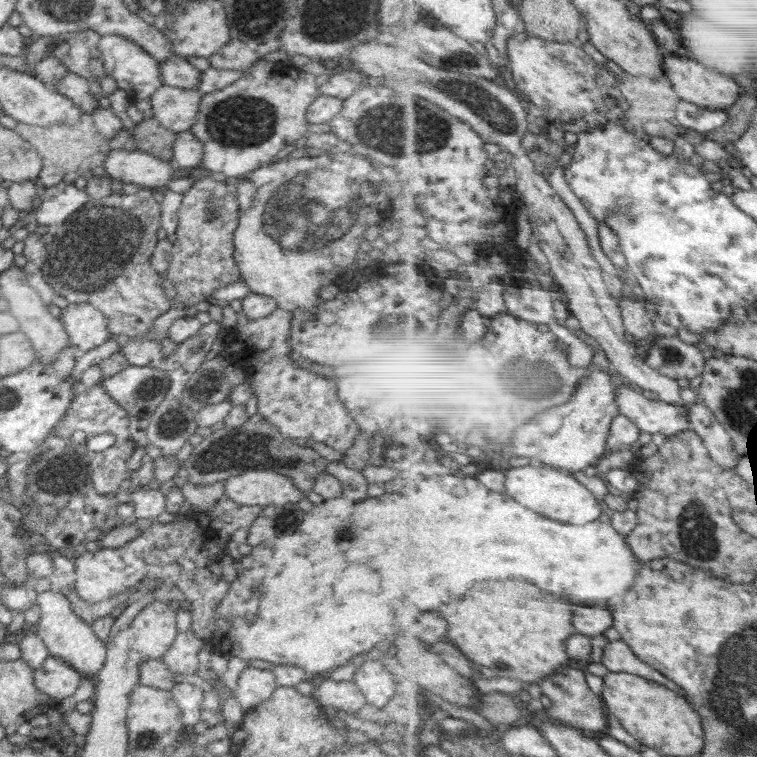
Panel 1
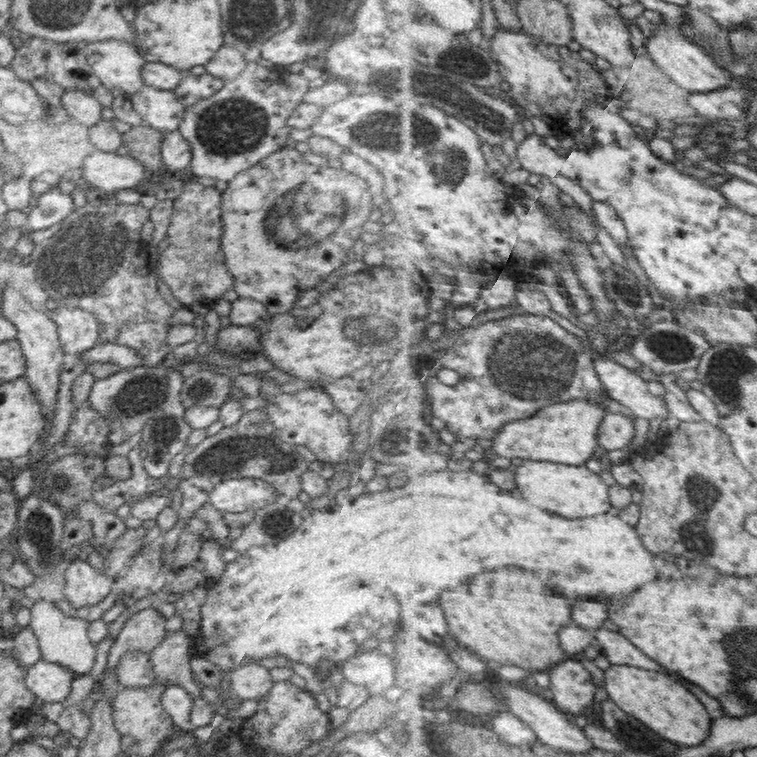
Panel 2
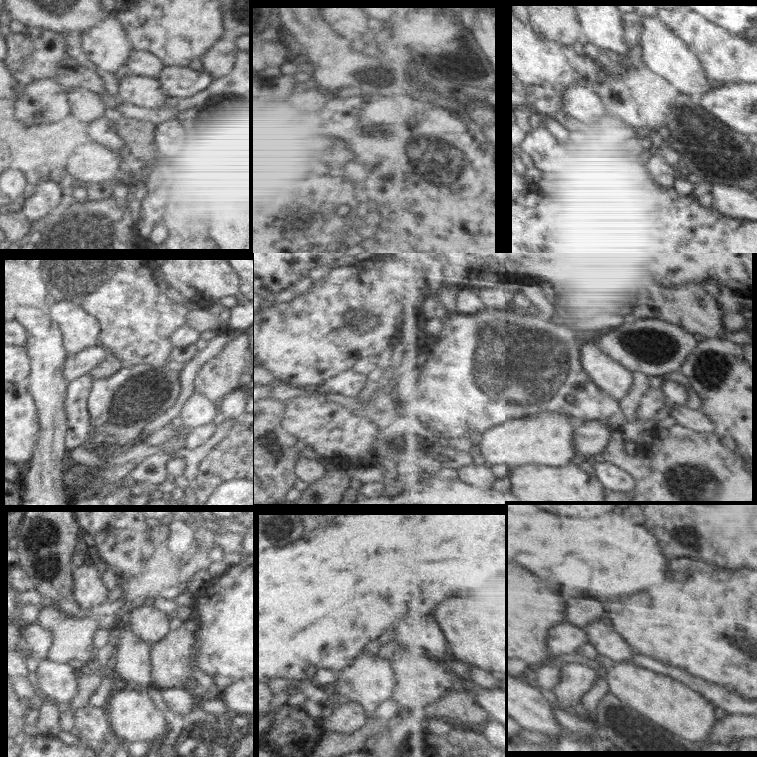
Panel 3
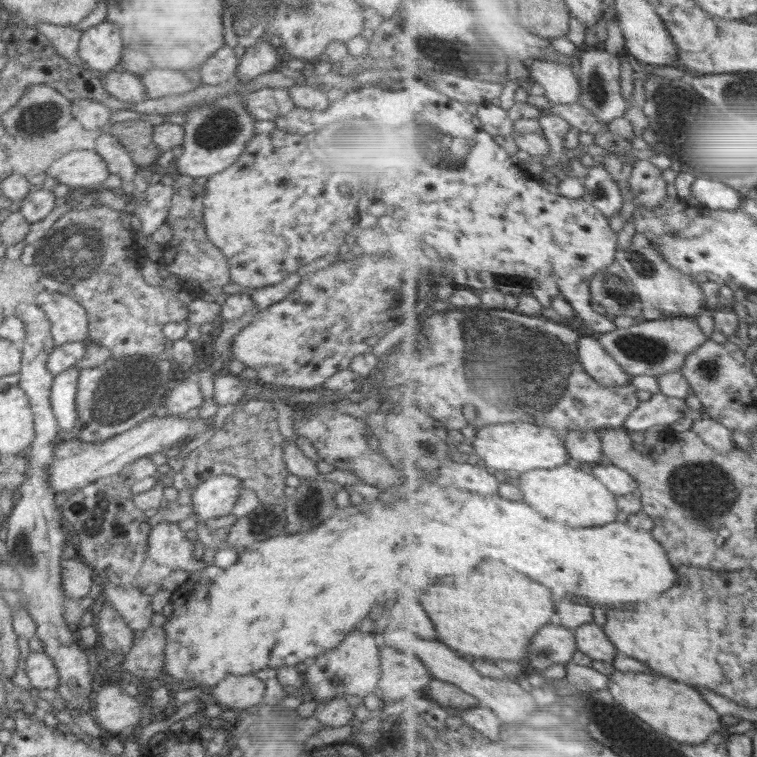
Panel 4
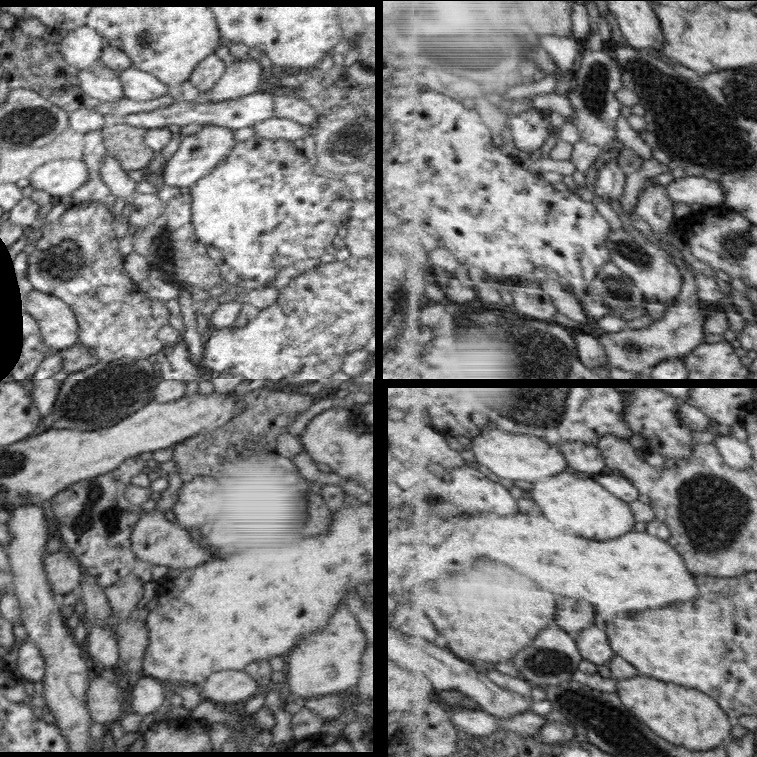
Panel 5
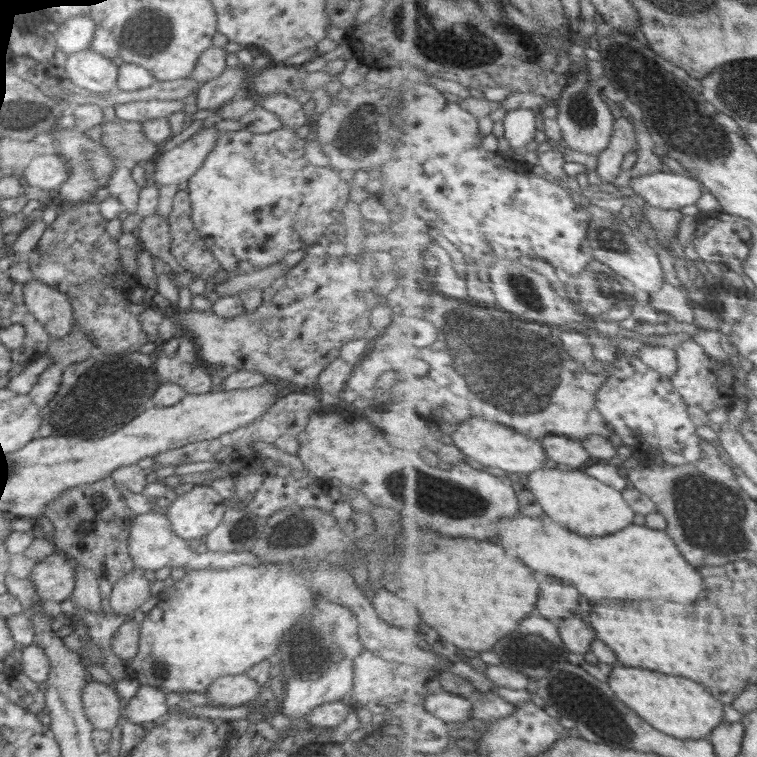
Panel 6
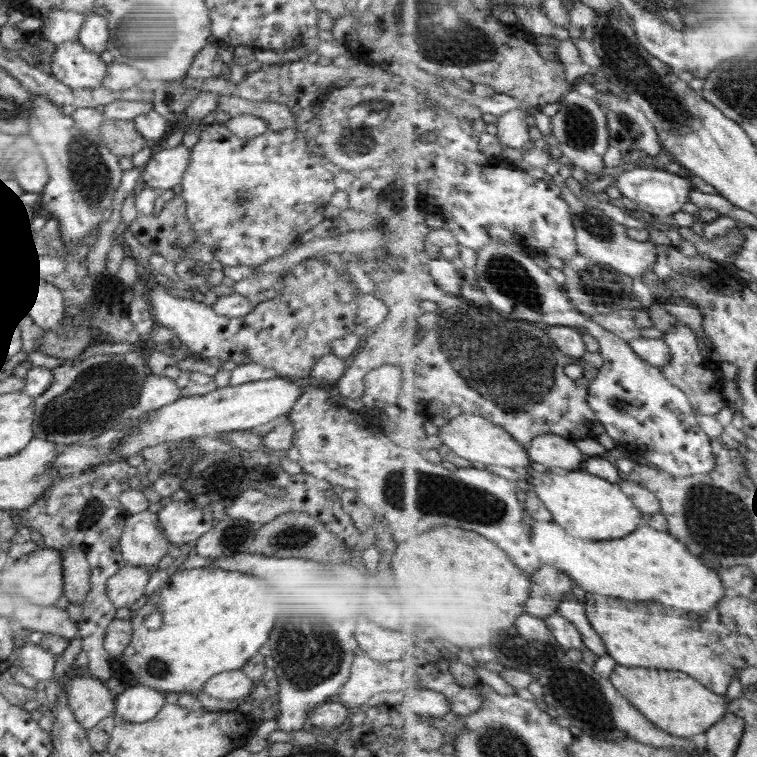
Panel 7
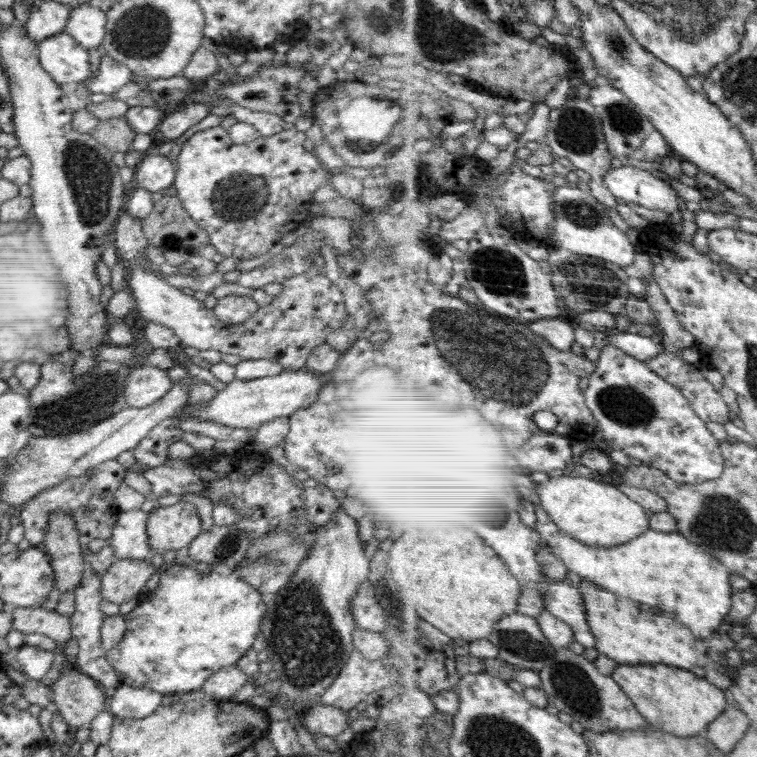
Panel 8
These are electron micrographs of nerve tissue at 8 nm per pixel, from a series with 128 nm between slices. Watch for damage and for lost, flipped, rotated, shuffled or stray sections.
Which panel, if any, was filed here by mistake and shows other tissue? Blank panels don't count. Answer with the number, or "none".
none

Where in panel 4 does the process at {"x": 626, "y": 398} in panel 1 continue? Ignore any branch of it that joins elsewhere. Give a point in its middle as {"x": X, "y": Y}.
{"x": 600, "y": 364}

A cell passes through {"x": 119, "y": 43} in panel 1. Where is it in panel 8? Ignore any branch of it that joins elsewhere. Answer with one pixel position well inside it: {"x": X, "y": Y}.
{"x": 48, "y": 18}

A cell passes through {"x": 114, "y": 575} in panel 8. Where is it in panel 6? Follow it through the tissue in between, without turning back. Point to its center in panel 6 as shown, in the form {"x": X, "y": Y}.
{"x": 132, "y": 591}

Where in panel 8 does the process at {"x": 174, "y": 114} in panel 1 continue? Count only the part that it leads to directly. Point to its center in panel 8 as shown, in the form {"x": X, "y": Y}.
{"x": 67, "y": 64}

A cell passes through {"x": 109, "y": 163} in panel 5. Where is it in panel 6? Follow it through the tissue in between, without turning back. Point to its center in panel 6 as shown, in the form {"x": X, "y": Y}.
{"x": 122, "y": 187}

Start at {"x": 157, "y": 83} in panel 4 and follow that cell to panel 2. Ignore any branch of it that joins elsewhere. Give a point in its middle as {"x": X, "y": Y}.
{"x": 193, "y": 89}

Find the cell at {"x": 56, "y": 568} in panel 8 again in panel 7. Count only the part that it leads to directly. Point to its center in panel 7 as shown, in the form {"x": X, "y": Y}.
{"x": 77, "y": 572}

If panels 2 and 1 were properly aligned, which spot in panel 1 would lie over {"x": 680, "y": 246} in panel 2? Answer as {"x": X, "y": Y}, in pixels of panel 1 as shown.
{"x": 676, "y": 252}

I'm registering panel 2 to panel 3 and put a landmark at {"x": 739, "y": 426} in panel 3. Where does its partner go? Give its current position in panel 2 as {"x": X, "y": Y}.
{"x": 749, "y": 424}

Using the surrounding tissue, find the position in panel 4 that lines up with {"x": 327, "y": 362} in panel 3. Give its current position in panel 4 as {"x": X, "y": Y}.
{"x": 326, "y": 363}

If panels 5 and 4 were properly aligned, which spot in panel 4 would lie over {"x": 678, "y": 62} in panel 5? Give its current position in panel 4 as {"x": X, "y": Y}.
{"x": 674, "y": 62}

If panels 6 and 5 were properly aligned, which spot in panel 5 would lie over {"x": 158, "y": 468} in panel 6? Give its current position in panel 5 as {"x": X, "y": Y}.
{"x": 152, "y": 462}

